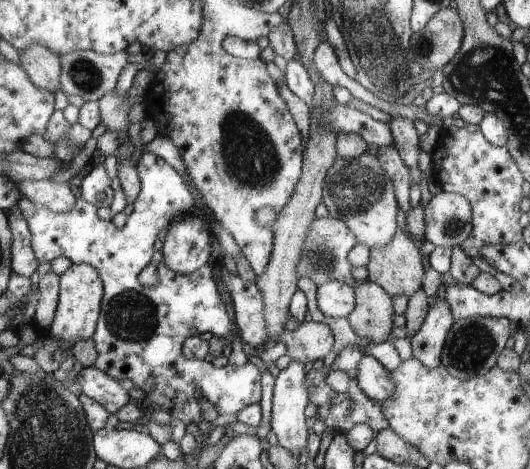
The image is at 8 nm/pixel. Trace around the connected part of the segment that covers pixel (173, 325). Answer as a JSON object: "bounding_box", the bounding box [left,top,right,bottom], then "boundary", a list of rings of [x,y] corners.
{"bounding_box":[19,151,264,429],"boundary":[[[143,151],[137,168],[141,181],[141,190],[138,194],[138,198],[136,198],[136,201],[133,203],[134,211],[128,216],[128,221],[122,228],[118,228],[111,221],[106,222],[106,220],[100,220],[100,218],[96,216],[96,206],[90,202],[86,202],[86,200],[83,200],[79,195],[76,195],[76,202],[74,202],[72,210],[68,210],[68,212],[60,213],[55,212],[54,210],[48,210],[48,208],[42,208],[42,206],[34,204],[34,202],[28,200],[28,198],[23,198],[19,202],[19,209],[22,211],[22,214],[24,214],[24,218],[27,220],[28,226],[30,227],[32,250],[35,252],[36,258],[40,263],[51,262],[54,258],[64,256],[70,260],[71,264],[84,263],[92,267],[96,266],[96,271],[100,270],[100,278],[104,278],[104,314],[100,314],[99,317],[100,330],[95,330],[95,335],[91,339],[94,342],[97,353],[97,358],[94,360],[93,367],[97,370],[106,372],[110,378],[114,378],[118,381],[130,379],[134,383],[135,388],[142,390],[142,392],[147,395],[146,400],[141,402],[147,416],[156,414],[156,410],[167,410],[172,418],[178,418],[178,420],[182,420],[184,424],[188,424],[189,429],[195,429],[203,427],[200,402],[198,402],[198,396],[196,396],[197,393],[200,394],[200,396],[204,396],[210,404],[214,404],[219,414],[237,414],[240,410],[246,408],[246,406],[264,402],[264,378],[262,378],[262,373],[264,372],[260,372],[261,378],[222,378],[222,376],[220,376],[220,370],[216,370],[216,366],[212,366],[213,362],[200,362],[200,359],[188,358],[188,354],[184,354],[184,346],[188,346],[188,338],[196,338],[200,334],[212,334],[216,337],[224,337],[228,344],[237,337],[238,326],[236,326],[235,315],[232,314],[232,306],[228,306],[228,302],[224,302],[225,292],[224,290],[220,290],[220,268],[217,268],[216,266],[204,266],[204,271],[199,269],[196,270],[195,273],[180,275],[170,270],[170,268],[166,267],[163,263],[160,263],[158,264],[157,269],[157,276],[159,279],[158,285],[149,288],[148,286],[142,286],[142,284],[140,284],[138,280],[139,274],[144,268],[146,269],[147,266],[152,266],[152,258],[156,258],[156,240],[160,240],[160,234],[163,234],[164,236],[172,222],[180,222],[180,220],[186,218],[186,214],[198,212],[200,211],[200,208],[195,192],[193,192],[188,185],[186,186],[182,176],[180,176],[180,174],[178,174],[178,172],[176,172],[176,170],[174,170],[174,168],[172,168],[172,166],[170,166],[163,158],[156,156],[156,154],[152,154],[152,152]]]}

